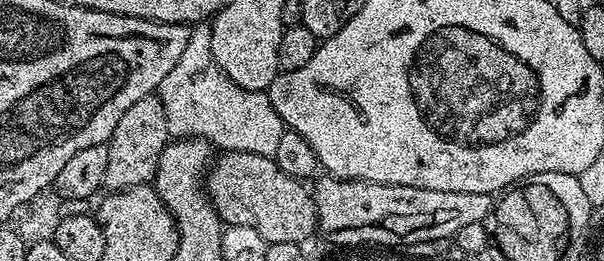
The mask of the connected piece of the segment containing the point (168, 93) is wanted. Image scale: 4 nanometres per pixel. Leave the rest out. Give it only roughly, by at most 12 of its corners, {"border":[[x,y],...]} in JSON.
{"border":[[196,24],[157,95],[172,137],[274,157],[267,93],[217,66]]}

